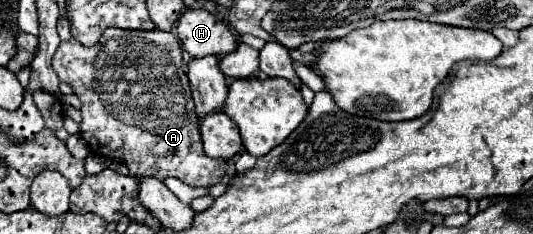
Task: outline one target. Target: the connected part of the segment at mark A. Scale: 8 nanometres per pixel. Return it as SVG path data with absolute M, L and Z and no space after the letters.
M109 27L103 35L101 35L101 41L95 43L93 47L85 47L81 43L77 43L77 39L69 39L69 41L61 41L59 49L55 51L53 55L53 71L57 73L57 77L61 81L65 81L67 85L73 87L73 93L79 95L79 99L83 101L83 107L81 107L81 113L83 117L89 117L93 113L93 121L81 121L79 123L79 135L87 141L87 145L91 147L93 155L101 155L101 157L107 157L107 159L113 159L113 161L123 161L127 167L129 167L129 175L135 177L135 175L153 175L157 177L159 181L163 181L165 177L177 177L181 179L183 183L191 185L191 187L209 187L209 185L215 185L219 183L219 179L223 177L225 173L225 159L209 159L209 155L205 155L203 151L203 141L201 141L201 135L199 135L199 127L197 127L197 113L195 113L195 103L191 99L191 89L189 89L189 81L187 81L187 75L183 71L183 55L181 55L181 47L179 47L179 41L173 33L165 33L165 31L129 31L129 29L117 29L117 27Z

